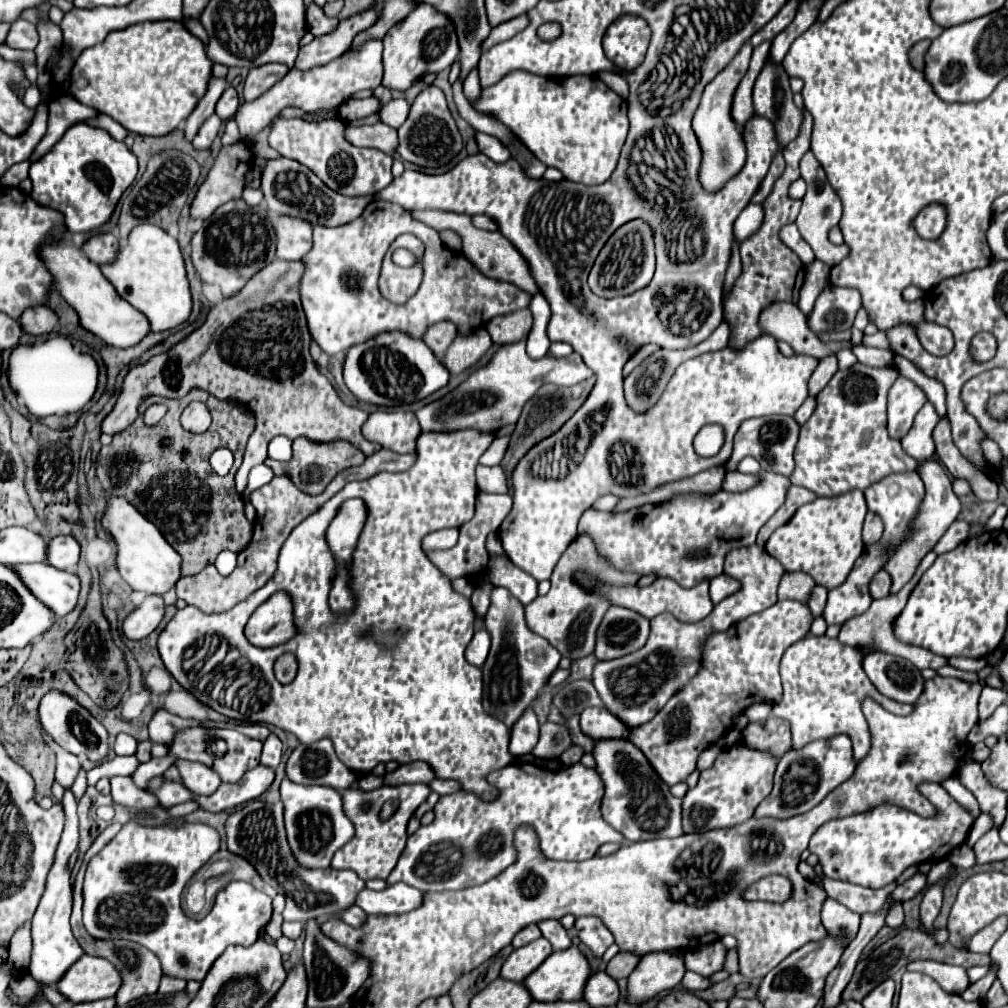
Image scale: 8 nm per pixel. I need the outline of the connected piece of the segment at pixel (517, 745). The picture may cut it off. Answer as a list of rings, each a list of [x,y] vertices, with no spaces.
[[[529,708],[527,714],[523,714],[515,728],[511,730],[511,742],[509,742],[509,752],[513,756],[523,756],[533,752],[535,744],[539,740],[539,722],[535,712]]]

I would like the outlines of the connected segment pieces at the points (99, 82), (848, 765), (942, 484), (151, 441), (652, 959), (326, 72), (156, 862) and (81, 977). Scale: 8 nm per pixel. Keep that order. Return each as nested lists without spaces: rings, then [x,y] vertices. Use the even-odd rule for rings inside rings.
[[[143,22],[125,30],[111,32],[103,44],[83,50],[71,72],[71,94],[81,104],[105,112],[135,134],[165,136],[173,132],[183,120],[187,120],[199,98],[203,98],[207,92],[207,82],[213,76],[211,68],[213,62],[205,54],[205,44],[193,36],[183,26],[183,22]]]
[[[839,734],[829,740],[815,740],[801,750],[789,750],[783,758],[779,758],[773,790],[755,810],[753,818],[785,820],[815,808],[829,792],[853,776],[855,766],[852,742],[847,734]]]
[[[929,458],[929,460],[921,462],[919,468],[917,468],[917,472],[919,472],[921,480],[925,482],[927,494],[925,494],[925,500],[923,500],[923,504],[921,504],[921,508],[919,508],[917,518],[913,520],[913,536],[909,536],[909,538],[895,550],[895,554],[889,558],[889,562],[885,564],[885,570],[887,570],[887,572],[891,574],[891,578],[893,578],[893,588],[891,588],[891,592],[897,592],[903,584],[907,584],[907,582],[911,580],[911,574],[915,572],[919,560],[935,546],[935,542],[945,534],[945,530],[951,526],[951,522],[957,520],[957,516],[959,516],[959,512],[961,512],[961,500],[959,500],[959,496],[953,492],[953,482],[951,482],[951,478],[949,478],[949,474],[947,474],[947,468],[945,468],[939,460]]]
[[[193,390],[183,400],[161,400],[161,396],[147,398],[139,408],[137,420],[113,436],[109,446],[101,448],[101,464],[97,464],[97,478],[105,492],[127,498],[143,516],[147,516],[167,538],[167,542],[183,554],[183,576],[201,572],[211,564],[219,552],[243,550],[253,534],[251,522],[243,514],[243,500],[235,492],[235,472],[241,466],[247,438],[255,430],[255,418],[237,402],[221,402],[203,390]],[[193,400],[207,404],[213,422],[207,432],[191,434],[181,424],[181,412]],[[151,402],[167,402],[167,414],[155,424],[147,426],[143,414]],[[217,448],[229,448],[235,454],[233,470],[227,476],[213,472],[209,456]]]
[[[669,952],[645,954],[629,976],[629,1002],[639,1004],[663,990],[675,988],[681,982],[683,974],[683,956],[673,956]]]
[[[369,40],[359,52],[343,54],[335,60],[331,60],[325,66],[311,68],[307,72],[289,70],[285,78],[281,78],[273,88],[256,100],[243,102],[237,112],[237,126],[243,140],[253,140],[254,136],[267,127],[285,107],[297,106],[305,112],[315,112],[319,108],[331,108],[347,98],[351,98],[355,92],[365,88],[377,88],[383,78],[383,62],[381,62],[383,44],[381,40]]]
[[[135,820],[125,824],[121,832],[89,862],[83,884],[83,924],[87,932],[99,940],[123,938],[147,946],[157,954],[163,974],[183,980],[203,980],[211,964],[225,952],[227,946],[251,946],[259,932],[271,920],[271,898],[247,882],[231,882],[217,894],[213,910],[201,920],[187,918],[181,910],[181,892],[189,878],[219,850],[219,834],[205,824],[185,824],[181,828],[145,826]]]
[[[83,954],[59,980],[59,992],[73,1004],[109,998],[119,992],[121,986],[119,970],[111,962]]]

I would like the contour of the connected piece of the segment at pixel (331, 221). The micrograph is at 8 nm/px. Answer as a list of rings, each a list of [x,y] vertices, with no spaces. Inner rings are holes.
[[[277,158],[269,160],[267,168],[263,170],[261,176],[261,190],[265,194],[265,202],[269,212],[273,214],[289,214],[293,218],[303,218],[311,224],[325,224],[325,226],[341,226],[347,222],[353,222],[359,218],[359,214],[365,210],[365,206],[371,202],[369,196],[365,198],[345,198],[331,188],[327,188],[307,166],[287,160],[287,158]]]

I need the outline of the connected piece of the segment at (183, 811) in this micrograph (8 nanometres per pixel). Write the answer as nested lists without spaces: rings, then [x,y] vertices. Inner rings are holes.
[[[185,802],[185,804],[175,804],[171,808],[165,808],[169,816],[187,816],[191,814],[193,810],[199,810],[199,806],[195,802]]]

